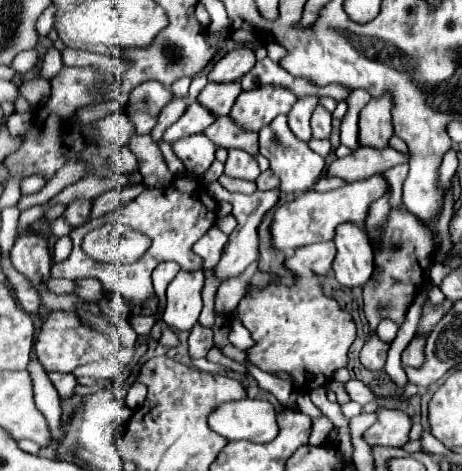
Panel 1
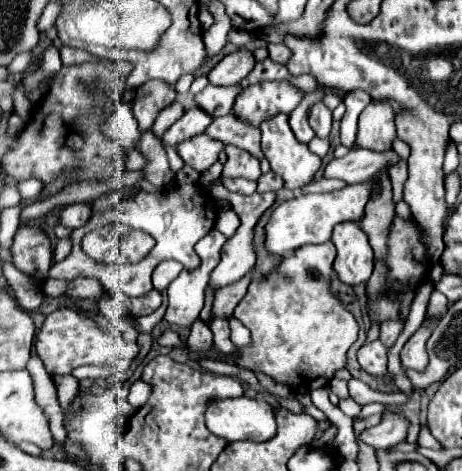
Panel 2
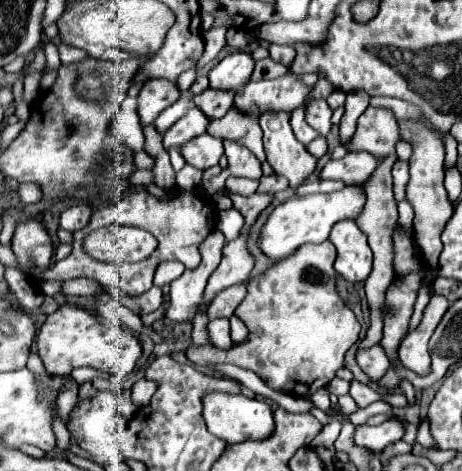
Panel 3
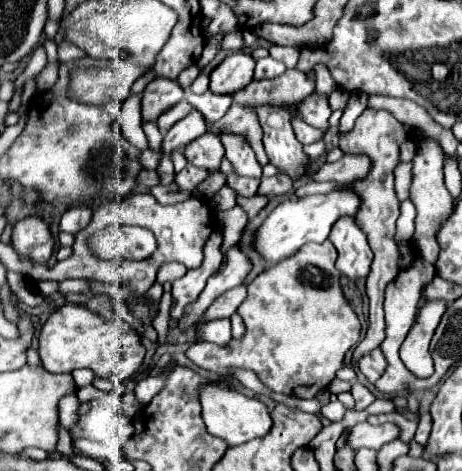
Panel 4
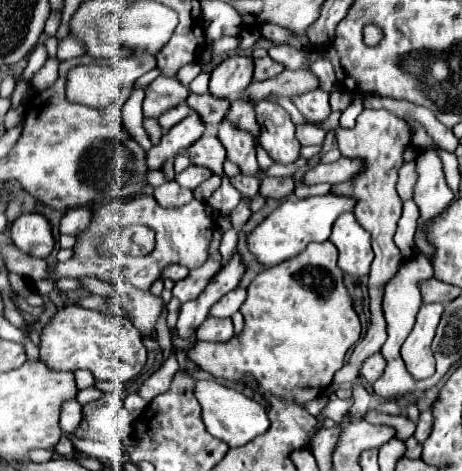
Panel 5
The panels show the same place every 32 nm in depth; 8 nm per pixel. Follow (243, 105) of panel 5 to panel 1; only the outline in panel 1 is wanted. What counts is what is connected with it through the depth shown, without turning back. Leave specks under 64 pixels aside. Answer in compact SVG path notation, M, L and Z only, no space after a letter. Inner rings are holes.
M218 116L216 122L204 130L204 134L217 146L246 150L252 156L258 154L258 132L248 132L238 124L232 124L228 116Z

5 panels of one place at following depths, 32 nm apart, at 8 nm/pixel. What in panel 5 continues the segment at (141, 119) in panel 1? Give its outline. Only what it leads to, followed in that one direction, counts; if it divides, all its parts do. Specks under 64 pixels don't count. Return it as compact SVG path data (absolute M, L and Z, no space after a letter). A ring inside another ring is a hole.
M158 76L154 82L146 86L144 98L144 116L158 118L166 110L182 104L188 98L188 88L180 84L176 78Z

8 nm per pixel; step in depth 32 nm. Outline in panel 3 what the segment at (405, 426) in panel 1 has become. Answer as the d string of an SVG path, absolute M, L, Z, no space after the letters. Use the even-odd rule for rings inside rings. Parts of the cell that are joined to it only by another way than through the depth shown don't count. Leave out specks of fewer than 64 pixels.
M388 420L380 426L368 426L360 424L354 428L354 444L366 446L370 450L382 450L384 446L402 440L404 428L398 420Z

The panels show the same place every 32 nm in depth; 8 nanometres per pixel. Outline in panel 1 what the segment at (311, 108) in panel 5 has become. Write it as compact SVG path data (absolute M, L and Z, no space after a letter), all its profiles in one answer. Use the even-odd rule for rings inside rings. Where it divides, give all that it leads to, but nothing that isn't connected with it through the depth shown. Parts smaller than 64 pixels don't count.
M318 104L316 110L312 112L312 118L310 118L312 136L314 138L328 138L330 136L330 122L332 122L332 114L324 106Z

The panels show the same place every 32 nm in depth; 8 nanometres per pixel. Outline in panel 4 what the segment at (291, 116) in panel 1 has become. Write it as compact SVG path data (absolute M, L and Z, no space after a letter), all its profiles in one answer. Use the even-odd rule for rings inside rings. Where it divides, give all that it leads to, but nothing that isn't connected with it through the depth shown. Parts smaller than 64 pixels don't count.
M317 64L313 69L313 73L316 76L316 88L314 92L318 92L318 94L328 97L337 86L333 81L327 66L323 64ZM298 116L292 120L294 124L294 132L296 132L296 138L302 142L302 144L314 144L318 140L324 138L324 132L320 132L318 128L312 128L308 124L304 124L304 120Z

